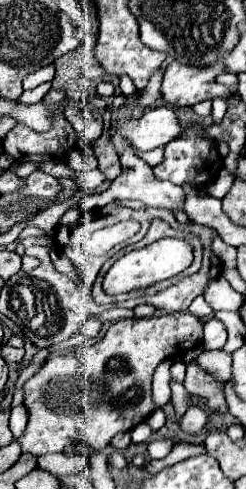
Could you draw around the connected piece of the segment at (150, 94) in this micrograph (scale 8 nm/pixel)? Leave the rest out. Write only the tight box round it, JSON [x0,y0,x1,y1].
[139,69,165,107]

